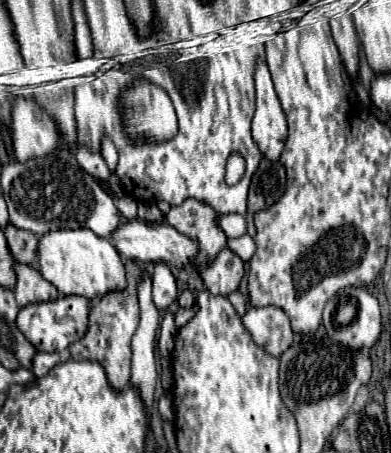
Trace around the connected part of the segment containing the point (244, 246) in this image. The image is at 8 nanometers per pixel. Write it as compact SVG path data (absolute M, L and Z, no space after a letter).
M242 235L240 239L228 241L228 247L232 251L236 251L244 261L250 261L252 255L254 255L254 251L256 251L256 241L250 235Z

